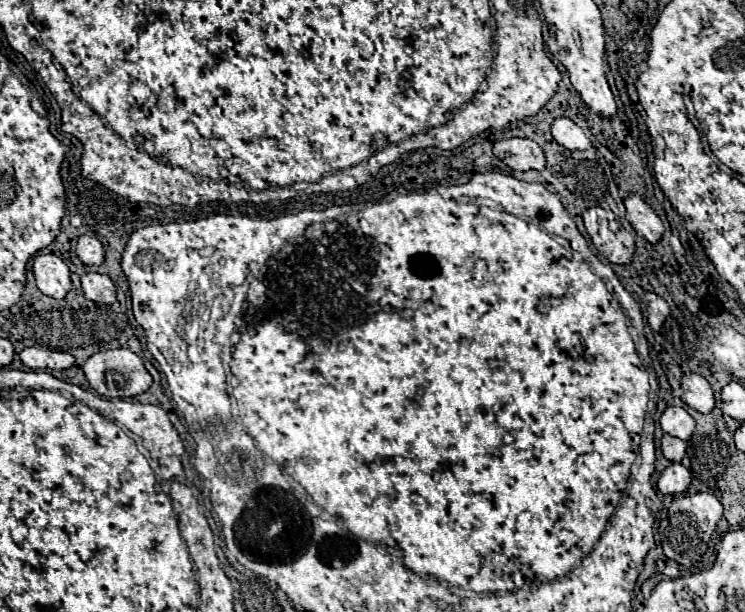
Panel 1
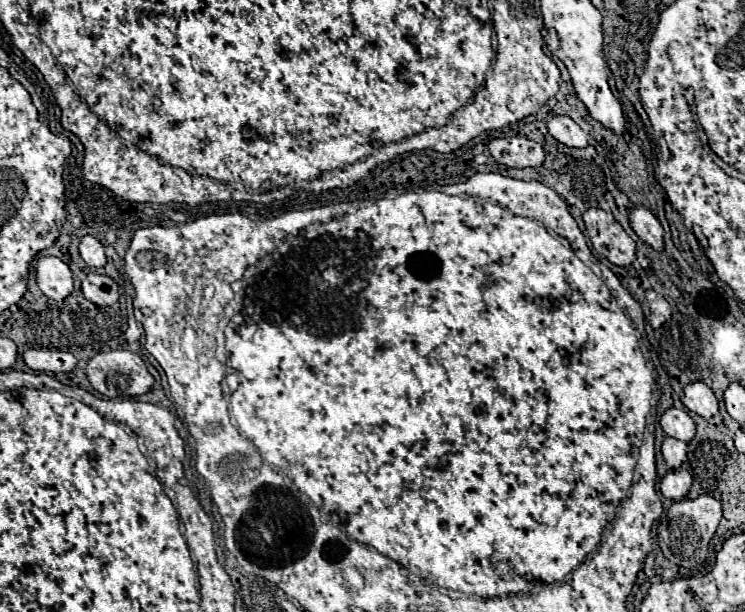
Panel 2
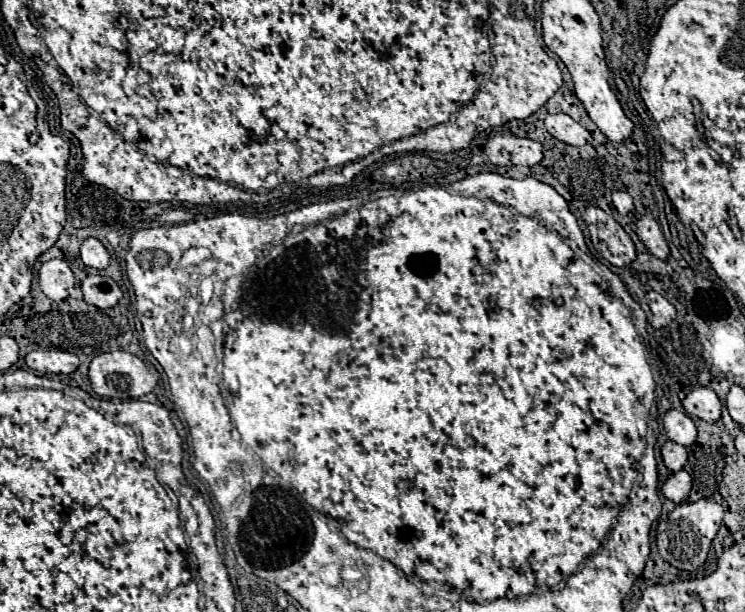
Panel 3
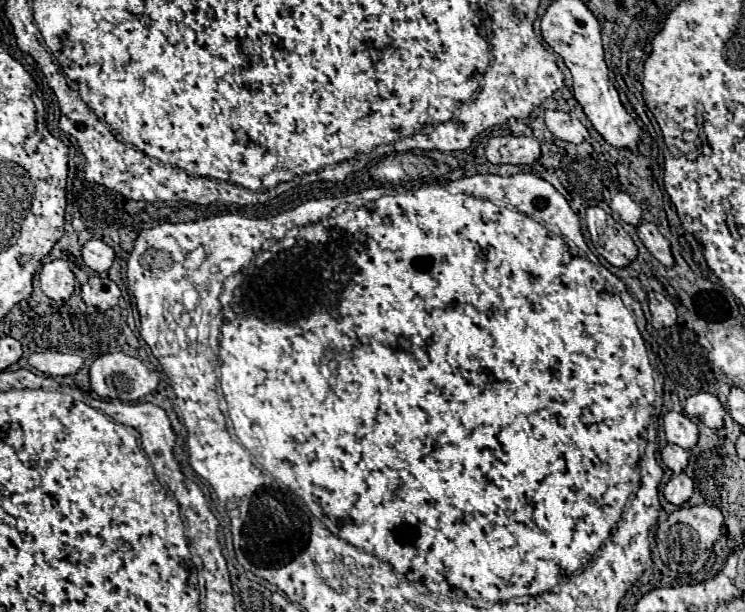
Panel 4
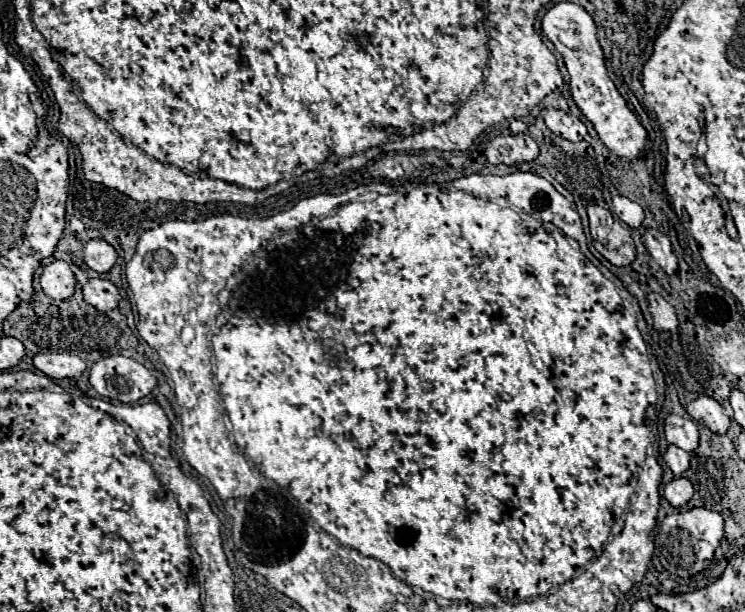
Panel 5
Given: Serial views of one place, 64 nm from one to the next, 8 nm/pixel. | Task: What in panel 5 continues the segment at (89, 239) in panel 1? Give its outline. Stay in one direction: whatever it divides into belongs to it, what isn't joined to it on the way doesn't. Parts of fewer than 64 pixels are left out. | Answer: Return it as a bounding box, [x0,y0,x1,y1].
[84,240,116,274]

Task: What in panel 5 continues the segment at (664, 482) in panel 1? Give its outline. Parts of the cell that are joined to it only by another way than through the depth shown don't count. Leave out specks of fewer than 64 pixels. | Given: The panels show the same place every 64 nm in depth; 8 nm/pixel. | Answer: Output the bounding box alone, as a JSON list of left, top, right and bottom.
[664,478,694,508]

